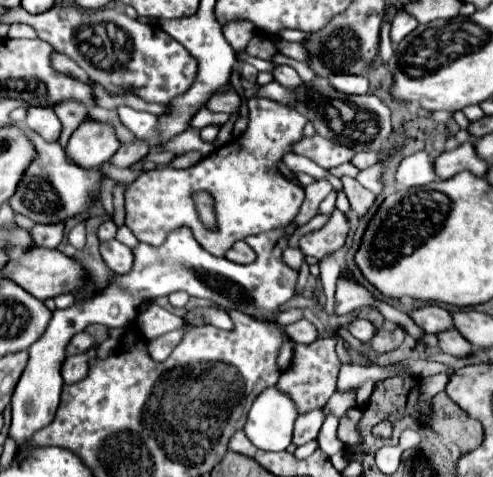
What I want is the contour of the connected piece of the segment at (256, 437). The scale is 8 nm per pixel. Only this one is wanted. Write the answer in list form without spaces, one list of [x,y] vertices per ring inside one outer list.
[[[265,388],[253,402],[245,424],[247,438],[261,450],[279,452],[291,444],[297,408],[287,392]]]

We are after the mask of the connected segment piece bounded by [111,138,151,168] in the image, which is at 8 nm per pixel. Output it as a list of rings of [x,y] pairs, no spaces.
[[[135,138],[133,142],[129,144],[121,144],[121,148],[117,150],[117,154],[111,158],[111,162],[115,166],[121,166],[121,168],[127,168],[135,162],[139,162],[143,156],[147,156],[147,152],[151,150],[151,144],[141,140],[141,138]]]

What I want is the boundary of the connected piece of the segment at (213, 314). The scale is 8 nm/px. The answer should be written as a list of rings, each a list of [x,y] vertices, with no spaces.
[[[199,308],[195,312],[187,312],[185,318],[197,318],[197,316],[203,316],[207,318],[213,326],[217,328],[223,328],[223,330],[233,330],[233,320],[229,318],[227,312],[221,312],[221,310],[215,310],[215,308]]]

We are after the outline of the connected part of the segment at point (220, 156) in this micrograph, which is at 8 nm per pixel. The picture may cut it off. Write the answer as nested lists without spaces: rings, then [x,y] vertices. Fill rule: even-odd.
[[[251,98],[247,106],[249,126],[241,138],[233,138],[229,144],[217,148],[211,156],[205,156],[199,164],[187,170],[153,168],[143,172],[129,186],[125,192],[125,224],[139,242],[161,246],[169,232],[187,226],[209,254],[221,258],[233,242],[281,228],[281,224],[289,224],[297,216],[305,194],[299,186],[285,180],[275,164],[285,152],[291,152],[293,142],[303,138],[301,134],[307,120],[299,112],[293,112],[293,108],[285,108],[273,100]],[[199,190],[207,190],[215,196],[215,212],[219,222],[217,232],[205,230],[197,216],[193,192]]]

